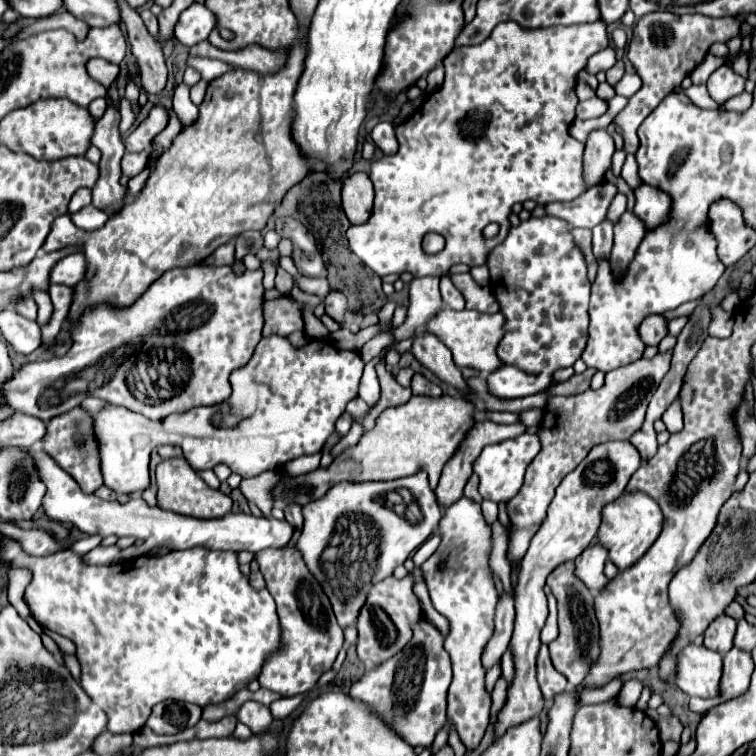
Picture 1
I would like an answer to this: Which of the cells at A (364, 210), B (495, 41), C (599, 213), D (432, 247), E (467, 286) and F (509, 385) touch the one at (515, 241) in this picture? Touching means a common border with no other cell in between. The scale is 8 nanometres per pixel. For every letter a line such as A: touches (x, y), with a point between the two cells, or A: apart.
A: apart
B: touches (498, 244)
C: touches (560, 219)
D: apart
E: touches (496, 297)
F: touches (526, 370)

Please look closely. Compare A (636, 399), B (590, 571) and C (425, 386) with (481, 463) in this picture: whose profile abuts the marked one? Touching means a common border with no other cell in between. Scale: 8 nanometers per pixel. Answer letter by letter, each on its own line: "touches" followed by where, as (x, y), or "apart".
A: touches (527, 467)
B: apart
C: apart

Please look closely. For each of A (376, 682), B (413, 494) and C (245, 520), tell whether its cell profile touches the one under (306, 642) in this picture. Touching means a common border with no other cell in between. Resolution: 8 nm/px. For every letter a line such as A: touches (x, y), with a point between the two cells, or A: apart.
A: apart
B: touches (312, 574)
C: touches (281, 545)

